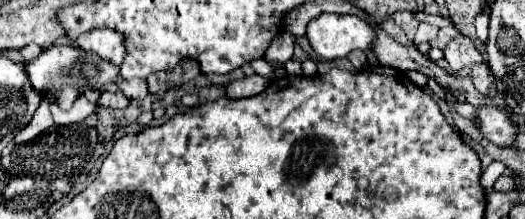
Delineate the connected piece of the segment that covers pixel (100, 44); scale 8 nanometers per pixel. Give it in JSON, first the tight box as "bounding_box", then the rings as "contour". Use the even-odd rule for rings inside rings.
{"bounding_box":[76,28,124,66],"contour":[[[102,28],[102,30],[92,30],[90,34],[82,34],[76,44],[80,46],[80,50],[88,52],[88,54],[96,54],[102,60],[120,66],[124,60],[124,46],[122,46],[122,34],[110,30],[110,28]]]}

